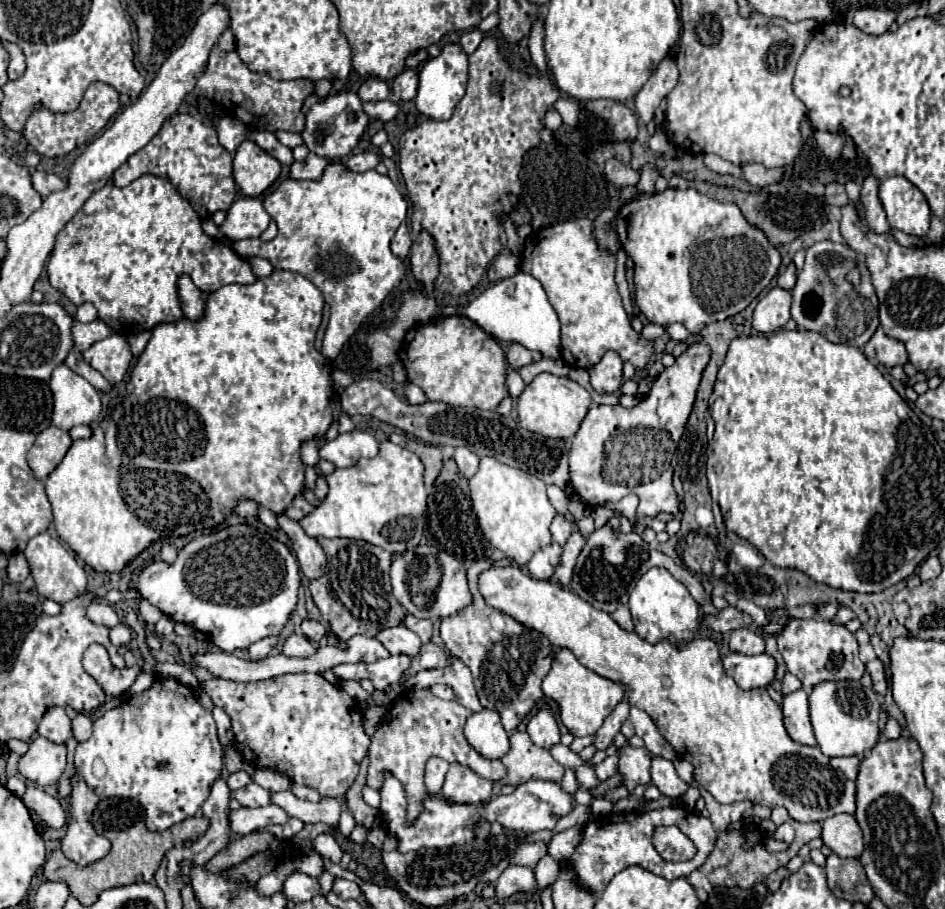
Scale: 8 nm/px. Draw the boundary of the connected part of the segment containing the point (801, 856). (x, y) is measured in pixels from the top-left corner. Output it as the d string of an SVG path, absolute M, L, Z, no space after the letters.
M804 845L804 847L802 847L802 849L800 849L800 851L798 851L790 861L788 861L788 865L786 865L786 867L788 867L792 873L794 873L794 871L798 871L798 869L804 865L804 861L808 859L808 853L810 853L810 847L808 847L808 845Z

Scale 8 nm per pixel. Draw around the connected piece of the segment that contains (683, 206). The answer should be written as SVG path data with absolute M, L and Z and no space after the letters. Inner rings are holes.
M664 189L662 193L638 195L624 207L620 207L612 221L624 251L634 261L634 299L638 309L654 325L668 327L682 323L690 333L700 333L702 327L714 321L724 321L744 311L752 299L760 295L778 273L780 253L766 239L766 235L750 225L736 203L714 201L696 189Z

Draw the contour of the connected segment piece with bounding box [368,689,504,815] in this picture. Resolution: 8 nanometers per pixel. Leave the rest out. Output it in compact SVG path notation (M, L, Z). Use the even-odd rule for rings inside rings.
M408 689L398 701L390 707L384 723L372 735L372 743L368 755L372 755L372 763L368 769L368 785L380 789L380 771L392 771L408 791L408 799L412 799L412 815L416 815L416 807L420 807L420 799L424 799L424 763L432 755L440 755L446 761L458 761L466 767L472 767L478 775L484 775L490 781L498 781L504 777L504 765L498 759L486 759L474 751L474 747L464 737L464 723L470 711L456 701L444 701L430 693L430 689Z

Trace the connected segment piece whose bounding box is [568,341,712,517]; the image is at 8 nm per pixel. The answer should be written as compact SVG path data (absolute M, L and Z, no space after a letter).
M706 341L692 343L672 367L666 367L650 387L650 393L634 407L592 405L570 447L570 483L596 507L604 501L618 501L628 493L640 497L638 517L656 517L660 511L678 513L676 491L672 487L674 455L692 413L702 373L710 361Z

